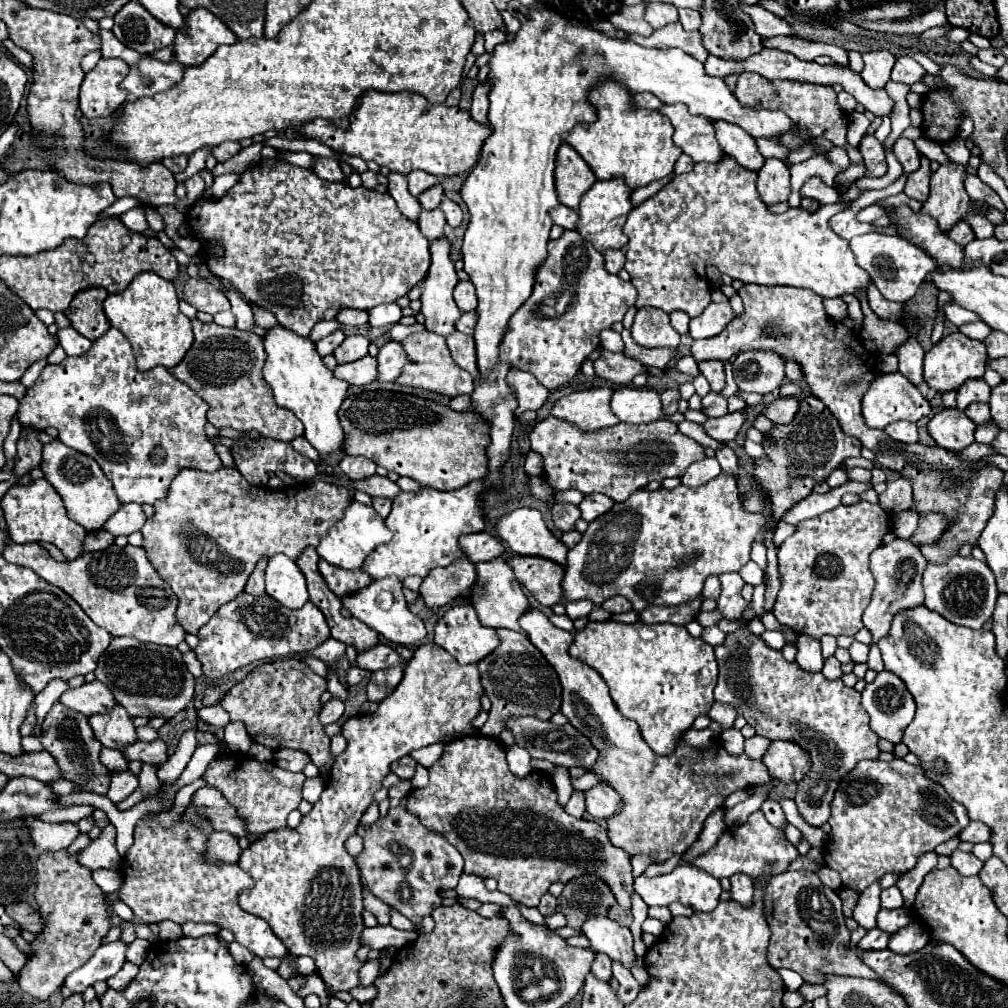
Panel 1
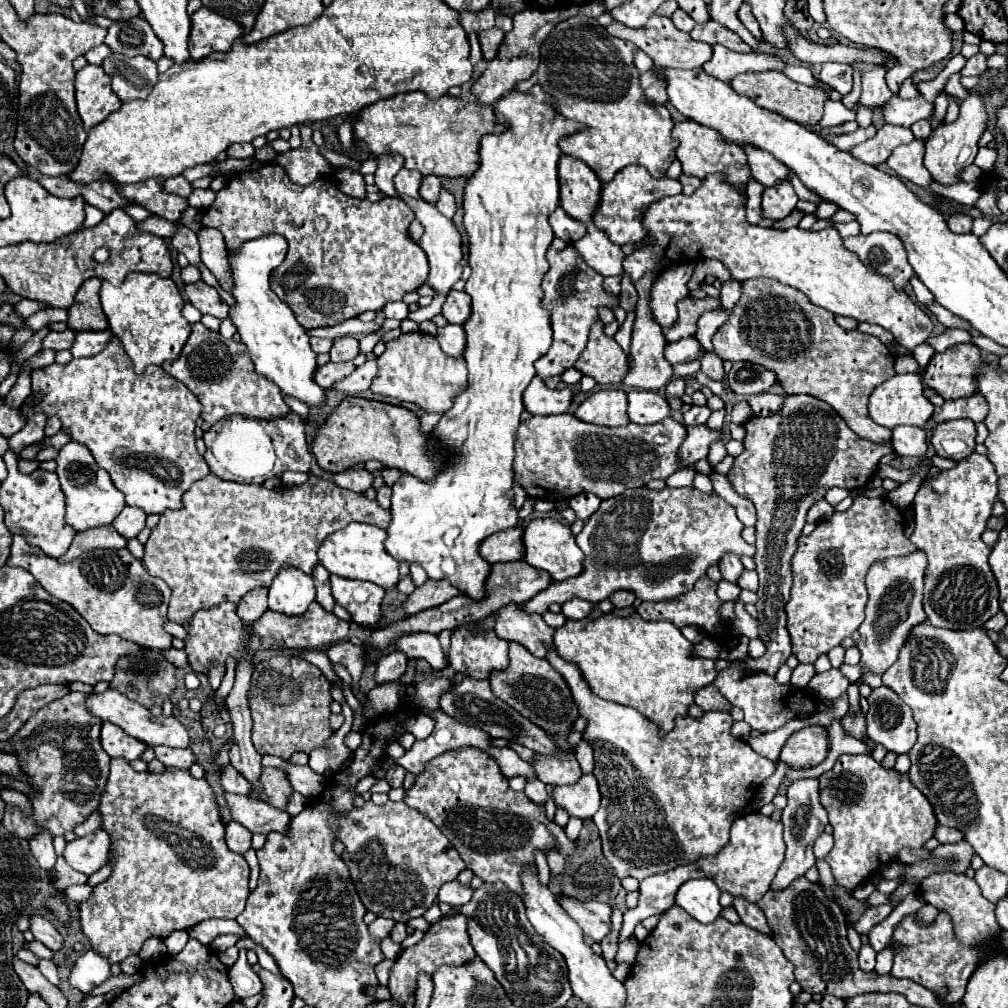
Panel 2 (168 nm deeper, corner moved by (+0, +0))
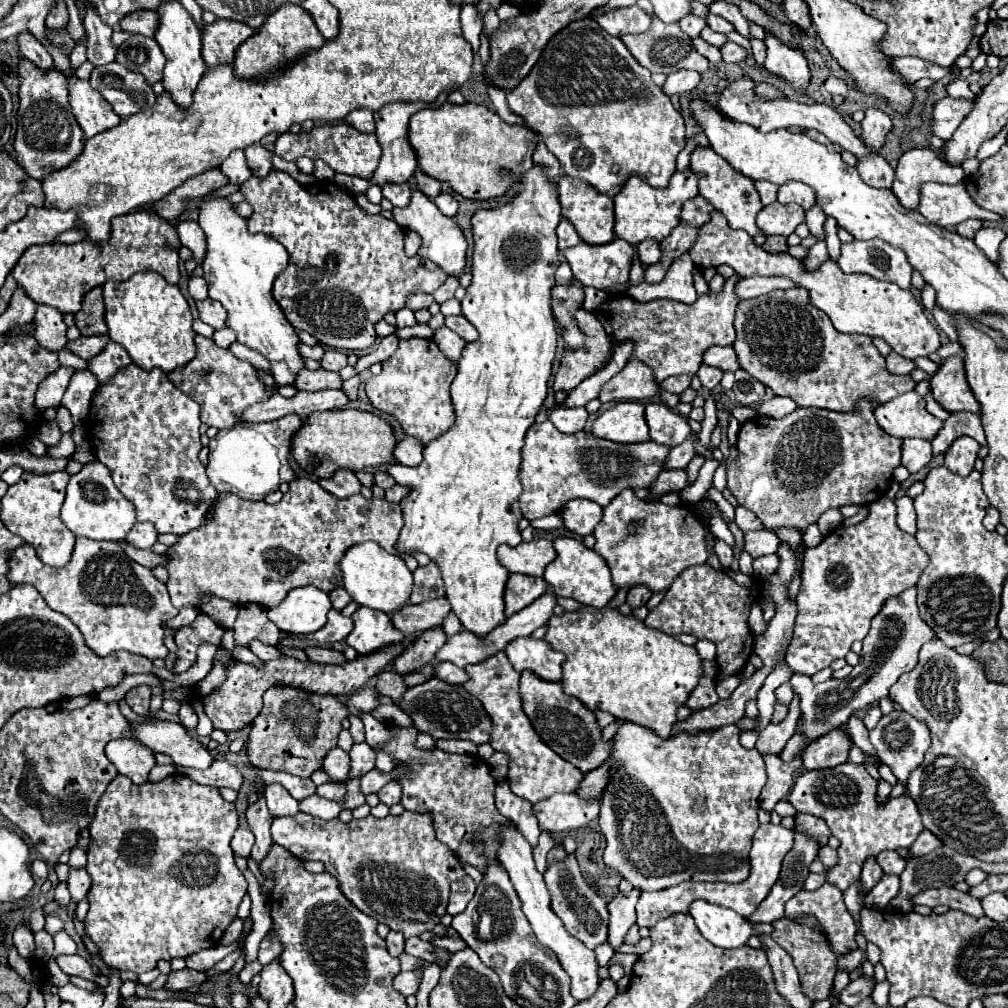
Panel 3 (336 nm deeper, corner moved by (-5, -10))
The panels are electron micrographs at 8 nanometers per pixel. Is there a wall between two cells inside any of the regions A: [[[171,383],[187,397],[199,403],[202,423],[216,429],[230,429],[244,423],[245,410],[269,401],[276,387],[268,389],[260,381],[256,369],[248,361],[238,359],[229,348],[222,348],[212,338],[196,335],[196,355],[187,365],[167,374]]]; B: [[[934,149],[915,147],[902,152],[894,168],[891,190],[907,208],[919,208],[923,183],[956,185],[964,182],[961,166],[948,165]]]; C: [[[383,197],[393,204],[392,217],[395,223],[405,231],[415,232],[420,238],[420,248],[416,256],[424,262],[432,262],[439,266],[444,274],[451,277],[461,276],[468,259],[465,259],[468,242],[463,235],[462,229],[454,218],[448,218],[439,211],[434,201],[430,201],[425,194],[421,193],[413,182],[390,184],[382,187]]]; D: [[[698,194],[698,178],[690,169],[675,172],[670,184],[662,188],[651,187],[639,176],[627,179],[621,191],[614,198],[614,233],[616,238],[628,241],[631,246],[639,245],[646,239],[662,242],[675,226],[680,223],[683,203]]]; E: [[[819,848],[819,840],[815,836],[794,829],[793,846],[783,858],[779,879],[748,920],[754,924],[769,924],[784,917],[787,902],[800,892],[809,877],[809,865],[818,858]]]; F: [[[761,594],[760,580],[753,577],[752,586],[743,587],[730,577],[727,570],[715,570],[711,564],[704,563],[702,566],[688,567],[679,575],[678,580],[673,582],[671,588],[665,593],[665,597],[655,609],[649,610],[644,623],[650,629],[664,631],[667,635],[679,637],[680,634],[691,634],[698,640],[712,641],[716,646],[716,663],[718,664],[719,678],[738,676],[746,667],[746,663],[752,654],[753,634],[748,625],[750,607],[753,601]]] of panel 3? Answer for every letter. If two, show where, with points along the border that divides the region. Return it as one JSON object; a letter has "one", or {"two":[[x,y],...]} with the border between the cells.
{"A":"one","B":"one","C":{"two":[[415,187],[406,206],[394,207]]},"D":"one","E":"one","F":"one"}

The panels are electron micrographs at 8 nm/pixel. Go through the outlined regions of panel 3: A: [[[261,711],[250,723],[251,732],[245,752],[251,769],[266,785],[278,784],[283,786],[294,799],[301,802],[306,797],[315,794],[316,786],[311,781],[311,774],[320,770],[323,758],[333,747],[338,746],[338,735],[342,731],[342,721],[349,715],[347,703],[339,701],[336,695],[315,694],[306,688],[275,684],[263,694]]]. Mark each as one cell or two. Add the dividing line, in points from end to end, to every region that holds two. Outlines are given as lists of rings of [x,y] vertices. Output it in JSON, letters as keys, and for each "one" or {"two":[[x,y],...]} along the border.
{"A":{"two":[[251,765],[254,764],[263,769],[283,770],[309,778]]}}

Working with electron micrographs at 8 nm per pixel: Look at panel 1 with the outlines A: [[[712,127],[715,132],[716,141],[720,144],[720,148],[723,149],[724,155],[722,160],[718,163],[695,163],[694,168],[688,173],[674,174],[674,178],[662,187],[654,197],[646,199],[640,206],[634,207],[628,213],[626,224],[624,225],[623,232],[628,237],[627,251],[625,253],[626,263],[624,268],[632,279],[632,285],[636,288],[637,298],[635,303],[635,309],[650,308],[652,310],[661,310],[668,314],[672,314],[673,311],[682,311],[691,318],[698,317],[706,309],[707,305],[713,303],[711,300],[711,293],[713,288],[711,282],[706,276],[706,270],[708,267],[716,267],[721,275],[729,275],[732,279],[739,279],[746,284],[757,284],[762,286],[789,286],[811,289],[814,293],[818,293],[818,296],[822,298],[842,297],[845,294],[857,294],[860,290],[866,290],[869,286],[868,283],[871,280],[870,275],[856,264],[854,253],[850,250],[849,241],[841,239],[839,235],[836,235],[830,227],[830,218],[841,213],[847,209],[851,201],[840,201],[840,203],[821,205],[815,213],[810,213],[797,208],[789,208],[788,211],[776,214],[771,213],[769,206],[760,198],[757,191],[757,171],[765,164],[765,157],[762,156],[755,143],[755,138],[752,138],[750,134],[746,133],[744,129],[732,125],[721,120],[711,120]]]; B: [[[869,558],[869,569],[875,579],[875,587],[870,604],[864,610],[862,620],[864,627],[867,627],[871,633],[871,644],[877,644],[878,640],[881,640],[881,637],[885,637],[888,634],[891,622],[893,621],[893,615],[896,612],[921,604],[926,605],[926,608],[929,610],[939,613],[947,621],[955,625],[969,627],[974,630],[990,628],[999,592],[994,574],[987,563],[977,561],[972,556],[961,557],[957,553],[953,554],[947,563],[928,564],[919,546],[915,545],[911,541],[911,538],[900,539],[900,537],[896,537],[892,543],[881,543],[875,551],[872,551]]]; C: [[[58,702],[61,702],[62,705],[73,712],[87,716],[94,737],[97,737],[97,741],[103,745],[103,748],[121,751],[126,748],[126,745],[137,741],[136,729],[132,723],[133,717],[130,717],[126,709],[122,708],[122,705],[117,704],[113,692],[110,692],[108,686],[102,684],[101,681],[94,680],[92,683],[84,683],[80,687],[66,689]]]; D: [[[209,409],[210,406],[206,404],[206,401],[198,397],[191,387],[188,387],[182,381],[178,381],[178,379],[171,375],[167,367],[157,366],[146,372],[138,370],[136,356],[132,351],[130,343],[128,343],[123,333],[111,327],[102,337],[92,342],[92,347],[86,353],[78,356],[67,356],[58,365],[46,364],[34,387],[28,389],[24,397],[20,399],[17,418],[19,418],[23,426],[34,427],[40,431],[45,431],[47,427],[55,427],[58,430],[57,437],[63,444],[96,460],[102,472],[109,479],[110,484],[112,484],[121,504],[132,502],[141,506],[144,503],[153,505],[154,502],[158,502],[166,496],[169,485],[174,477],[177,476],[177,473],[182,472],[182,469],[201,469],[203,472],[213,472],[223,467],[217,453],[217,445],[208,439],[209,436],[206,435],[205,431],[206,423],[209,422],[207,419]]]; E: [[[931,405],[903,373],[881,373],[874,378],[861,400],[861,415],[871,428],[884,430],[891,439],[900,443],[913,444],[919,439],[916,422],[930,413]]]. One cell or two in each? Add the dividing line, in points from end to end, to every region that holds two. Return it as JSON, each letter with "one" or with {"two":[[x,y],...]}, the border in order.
{"A":{"two":[[724,154],[734,158],[743,167],[750,168],[756,172]]},"B":{"two":[[928,564],[923,570],[920,582],[924,595],[923,603]]},"C":{"two":[[116,704],[106,712],[95,712],[87,716]]},"D":"one","E":{"two":[[915,423],[910,420],[900,419],[887,424],[883,429]]}}

